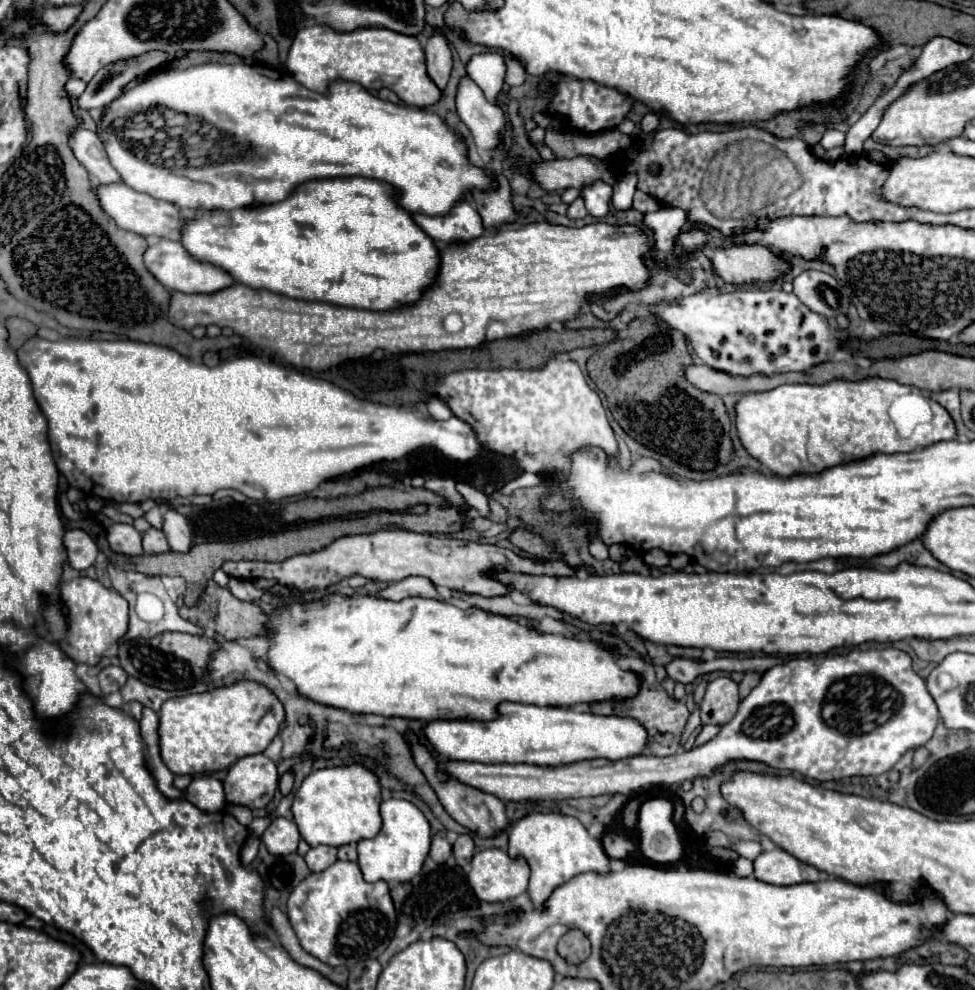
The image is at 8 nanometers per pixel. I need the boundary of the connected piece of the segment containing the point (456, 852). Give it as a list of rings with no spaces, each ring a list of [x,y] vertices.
[[[461,834],[453,844],[453,856],[459,866],[467,866],[475,854],[475,844],[469,834]]]

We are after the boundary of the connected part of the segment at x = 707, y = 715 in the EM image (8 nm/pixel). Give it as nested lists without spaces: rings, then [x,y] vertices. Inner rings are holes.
[[[715,678],[709,682],[705,698],[701,702],[701,722],[725,726],[739,708],[737,684],[731,678]]]

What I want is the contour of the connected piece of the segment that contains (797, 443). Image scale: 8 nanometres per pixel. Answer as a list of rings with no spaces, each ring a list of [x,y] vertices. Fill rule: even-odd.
[[[869,376],[863,380],[831,380],[821,386],[815,384],[781,384],[779,388],[773,388],[769,392],[747,392],[743,394],[735,404],[735,428],[737,436],[747,450],[749,456],[759,460],[769,472],[779,476],[791,476],[791,474],[809,474],[809,472],[821,472],[825,468],[831,468],[835,464],[843,464],[847,460],[857,460],[863,456],[871,456],[875,452],[911,452],[915,448],[925,448],[927,444],[935,444],[939,440],[955,440],[955,424],[949,416],[949,412],[939,406],[937,402],[929,400],[933,418],[929,424],[921,424],[909,438],[901,438],[895,424],[889,418],[889,406],[895,398],[901,394],[919,394],[921,390],[913,386],[899,384],[895,380]]]

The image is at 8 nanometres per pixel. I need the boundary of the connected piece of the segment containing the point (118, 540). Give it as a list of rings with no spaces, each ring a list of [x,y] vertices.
[[[111,524],[107,530],[107,542],[113,552],[121,552],[127,556],[143,554],[141,534],[129,524]]]

